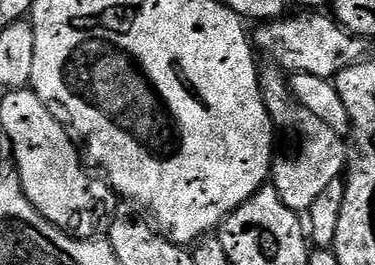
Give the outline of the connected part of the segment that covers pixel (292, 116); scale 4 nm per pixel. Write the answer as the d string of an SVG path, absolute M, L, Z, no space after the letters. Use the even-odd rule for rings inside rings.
M268 67L261 72L262 100L279 132L287 131L294 138L298 151L302 155L290 155L287 159L275 158L270 164L269 182L280 193L280 201L288 205L288 209L299 213L309 212L312 201L332 185L332 181L342 179L348 167L348 147L345 147L343 136L335 133L330 126L324 125L304 105L300 105L290 90L285 74L276 67Z

